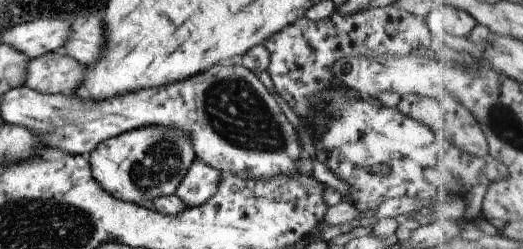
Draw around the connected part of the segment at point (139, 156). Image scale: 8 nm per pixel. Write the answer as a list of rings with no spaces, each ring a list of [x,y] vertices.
[[[142,126],[102,142],[90,156],[90,170],[110,196],[142,206],[158,196],[174,194],[194,160],[196,152],[188,134],[166,126]]]

